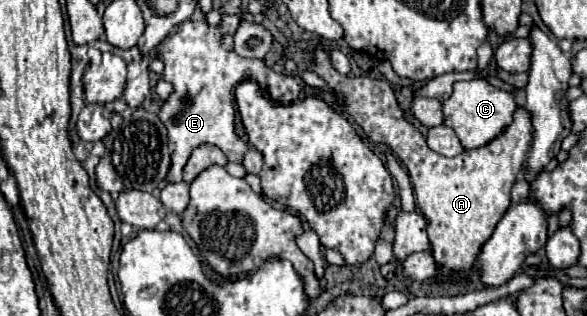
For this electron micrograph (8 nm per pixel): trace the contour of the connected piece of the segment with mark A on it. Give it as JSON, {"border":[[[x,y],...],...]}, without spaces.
{"border":[[[319,50],[313,56],[315,64],[311,70],[345,98],[345,110],[349,116],[373,142],[387,144],[405,164],[413,184],[415,202],[429,222],[427,234],[435,264],[441,272],[453,274],[457,280],[469,284],[469,274],[477,270],[477,256],[483,244],[491,238],[497,222],[511,204],[511,186],[523,168],[533,140],[531,116],[527,116],[523,108],[517,108],[515,120],[503,136],[497,136],[483,148],[463,150],[455,158],[445,158],[433,152],[427,146],[427,138],[411,122],[407,122],[405,112],[401,110],[387,80],[347,78],[331,66],[327,52]]]}

